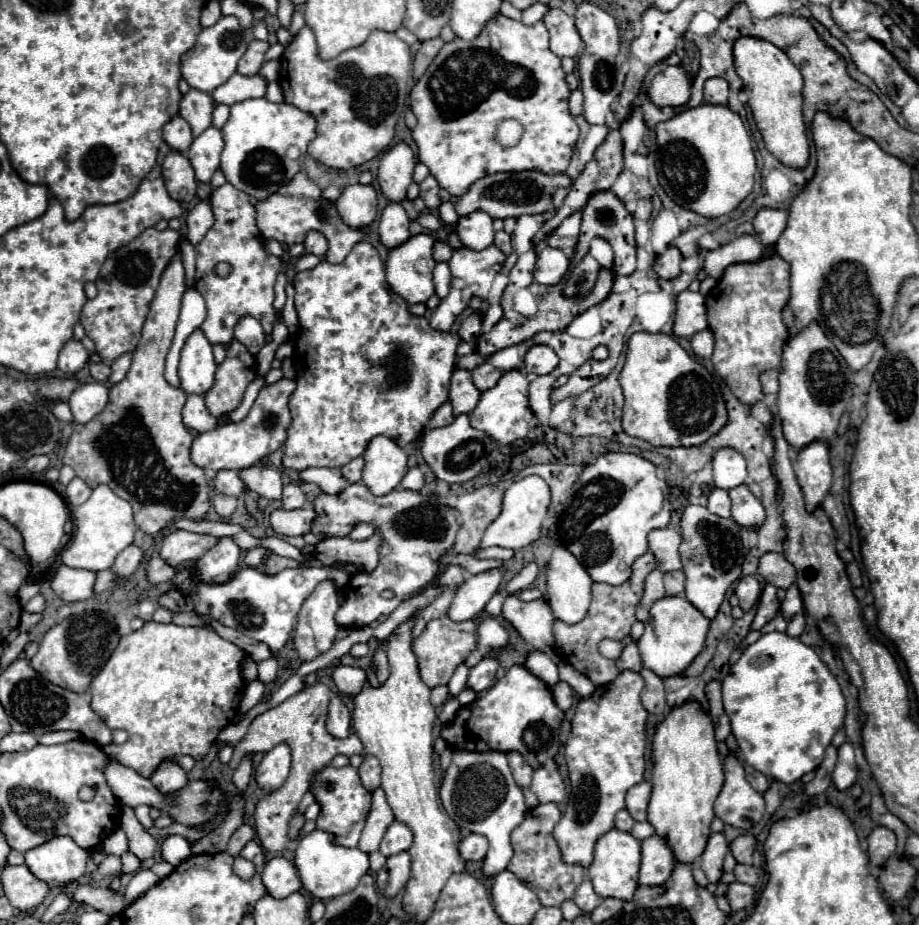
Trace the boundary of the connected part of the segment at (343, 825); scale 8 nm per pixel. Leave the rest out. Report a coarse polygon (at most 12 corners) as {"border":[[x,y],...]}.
{"border":[[325,766],[311,792],[317,830],[355,848],[371,792],[353,766]]}

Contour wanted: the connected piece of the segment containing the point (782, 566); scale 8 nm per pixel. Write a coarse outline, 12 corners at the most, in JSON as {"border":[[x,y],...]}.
{"border":[[767,552],[759,574],[777,588],[795,582],[795,568],[783,554]]}

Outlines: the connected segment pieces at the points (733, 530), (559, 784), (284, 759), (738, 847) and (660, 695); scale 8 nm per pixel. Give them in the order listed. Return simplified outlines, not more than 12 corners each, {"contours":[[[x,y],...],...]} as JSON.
{"contours":[[[687,504],[679,554],[685,596],[715,618],[741,576],[733,518]],[[537,768],[529,786],[539,802],[561,802],[557,770]],[[271,748],[257,766],[257,784],[279,788],[287,778],[291,748]],[[743,834],[729,844],[739,864],[753,864],[755,838]],[[649,668],[639,674],[645,680],[641,702],[651,714],[663,714],[665,688]]]}

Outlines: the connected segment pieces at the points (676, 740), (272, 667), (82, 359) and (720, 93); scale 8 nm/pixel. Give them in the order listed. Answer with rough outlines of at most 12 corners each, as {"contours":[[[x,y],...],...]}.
{"contours":[[[697,700],[651,742],[649,822],[677,862],[703,854],[723,762]],[[267,658],[257,664],[259,680],[269,684],[279,672],[277,658]],[[77,340],[59,352],[57,368],[73,376],[85,366],[89,352]],[[723,78],[705,82],[707,104],[727,104],[729,88]]]}

